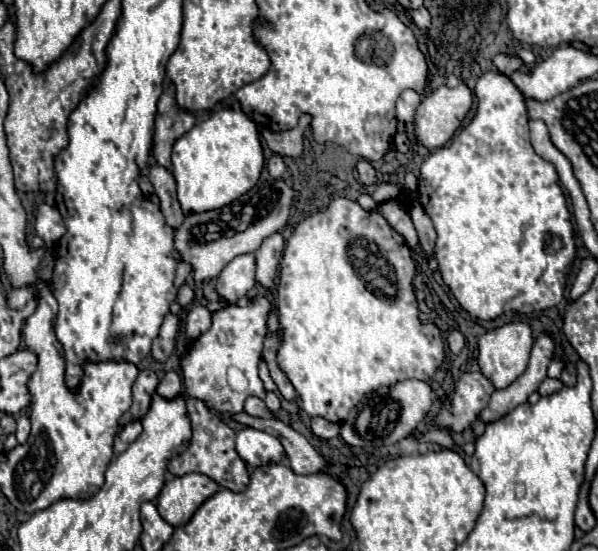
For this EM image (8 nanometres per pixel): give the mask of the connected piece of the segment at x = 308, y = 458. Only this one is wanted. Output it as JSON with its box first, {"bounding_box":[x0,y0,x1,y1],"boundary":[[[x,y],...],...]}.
{"bounding_box":[232,413,324,475],"boundary":[[[234,413],[232,415],[234,421],[242,423],[242,425],[248,425],[248,427],[254,427],[254,429],[260,429],[260,431],[266,431],[270,435],[274,435],[276,439],[282,441],[282,447],[284,447],[284,455],[286,455],[286,463],[292,467],[294,473],[298,475],[308,475],[308,473],[318,473],[324,469],[324,459],[316,453],[316,449],[298,433],[294,431],[290,425],[282,423],[280,419],[258,419],[258,417],[252,417],[248,413]]]}

